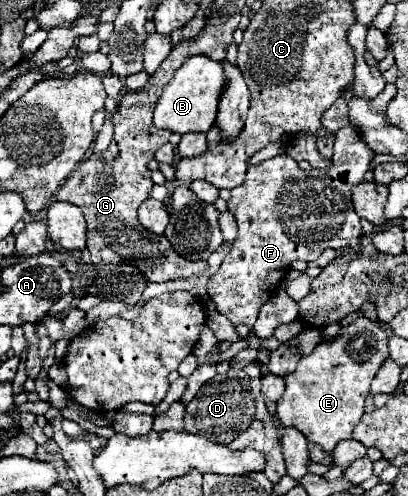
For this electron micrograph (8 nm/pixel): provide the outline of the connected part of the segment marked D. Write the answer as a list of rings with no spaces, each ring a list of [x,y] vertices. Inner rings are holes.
[[[244,376],[242,380],[222,380],[222,382],[208,382],[200,388],[198,396],[186,406],[184,416],[184,430],[200,436],[208,436],[210,440],[216,440],[220,444],[226,444],[228,440],[242,434],[248,424],[252,422],[252,416],[256,412],[256,402],[250,394],[250,378]]]

